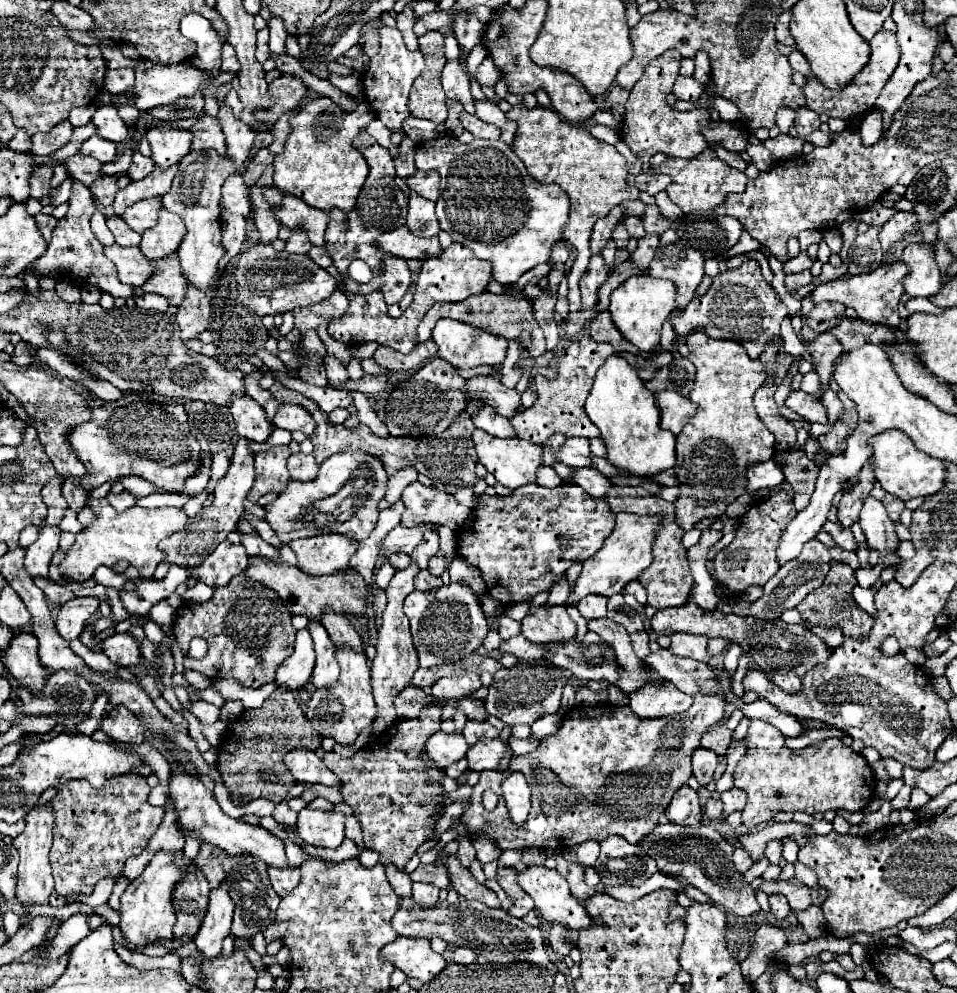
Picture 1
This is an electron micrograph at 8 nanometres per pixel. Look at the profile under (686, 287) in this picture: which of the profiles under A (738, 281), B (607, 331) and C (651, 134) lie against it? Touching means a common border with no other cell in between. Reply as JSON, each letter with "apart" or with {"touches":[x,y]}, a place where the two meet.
{"A":{"touches":[687,303]},"B":"apart","C":"apart"}

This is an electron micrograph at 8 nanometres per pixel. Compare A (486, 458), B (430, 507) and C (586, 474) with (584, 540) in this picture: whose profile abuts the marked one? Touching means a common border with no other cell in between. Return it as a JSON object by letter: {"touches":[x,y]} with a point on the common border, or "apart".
{"A":{"touches":[524,485]},"B":{"touches":[465,521]},"C":{"touches":[585,491]}}

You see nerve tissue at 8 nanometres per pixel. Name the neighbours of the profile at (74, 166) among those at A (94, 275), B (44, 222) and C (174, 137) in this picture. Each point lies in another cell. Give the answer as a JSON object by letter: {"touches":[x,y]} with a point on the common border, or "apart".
{"A":{"touches":[81,183]},"B":"apart","C":"apart"}

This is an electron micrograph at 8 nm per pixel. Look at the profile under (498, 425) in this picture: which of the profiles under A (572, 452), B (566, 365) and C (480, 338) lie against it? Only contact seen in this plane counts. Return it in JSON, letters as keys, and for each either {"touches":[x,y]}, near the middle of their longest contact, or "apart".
{"A":"apart","B":{"touches":[512,427]},"C":"apart"}

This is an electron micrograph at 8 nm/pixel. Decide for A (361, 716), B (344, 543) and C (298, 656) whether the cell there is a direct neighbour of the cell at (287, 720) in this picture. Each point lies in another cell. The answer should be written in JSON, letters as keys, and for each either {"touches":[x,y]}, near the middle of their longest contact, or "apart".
{"A":{"touches":[310,722]},"B":"apart","C":{"touches":[285,689]}}

